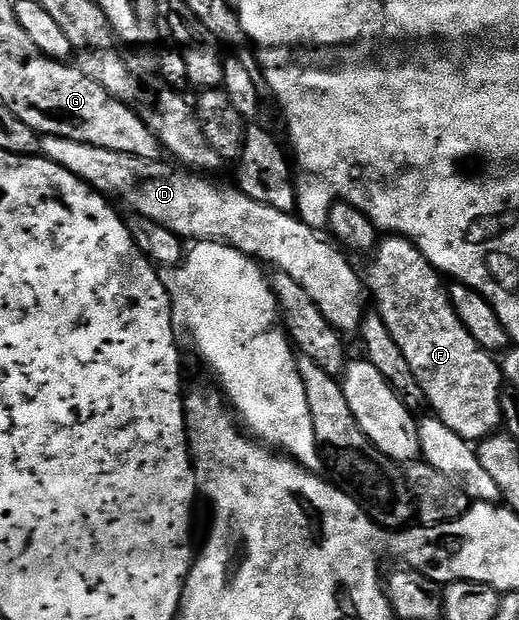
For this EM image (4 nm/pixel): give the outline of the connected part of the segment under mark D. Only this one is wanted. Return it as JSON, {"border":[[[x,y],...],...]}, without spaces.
{"border":[[[43,136],[40,141],[40,153],[47,161],[55,161],[60,167],[64,167],[68,171],[72,171],[72,175],[76,175],[86,185],[90,185],[93,189],[98,190],[99,193],[105,195],[107,198],[115,199],[119,197],[128,208],[134,209],[133,211],[139,217],[147,217],[152,219],[152,223],[156,223],[160,227],[168,227],[168,231],[172,231],[176,236],[189,239],[191,242],[196,241],[223,241],[225,245],[231,245],[233,249],[239,249],[240,252],[246,253],[249,257],[257,259],[259,262],[267,263],[271,261],[275,266],[273,267],[277,272],[288,275],[292,279],[296,279],[296,283],[300,283],[304,287],[304,291],[308,291],[308,295],[312,295],[312,303],[316,303],[316,307],[320,307],[320,311],[324,315],[324,319],[328,319],[328,323],[332,323],[332,327],[338,330],[343,335],[349,333],[357,334],[362,327],[362,317],[368,312],[368,290],[363,274],[354,270],[354,265],[349,261],[347,254],[333,240],[322,238],[323,234],[310,226],[306,221],[294,213],[285,213],[284,211],[276,211],[276,207],[268,207],[268,203],[258,203],[256,199],[248,199],[248,195],[244,195],[241,189],[231,187],[225,189],[222,185],[213,185],[209,176],[203,175],[198,171],[191,171],[186,167],[175,167],[173,164],[166,165],[162,161],[145,161],[139,157],[132,155],[124,155],[120,151],[104,151],[104,147],[92,147],[88,143],[78,143],[72,139],[64,139],[63,137],[48,137]]]}

